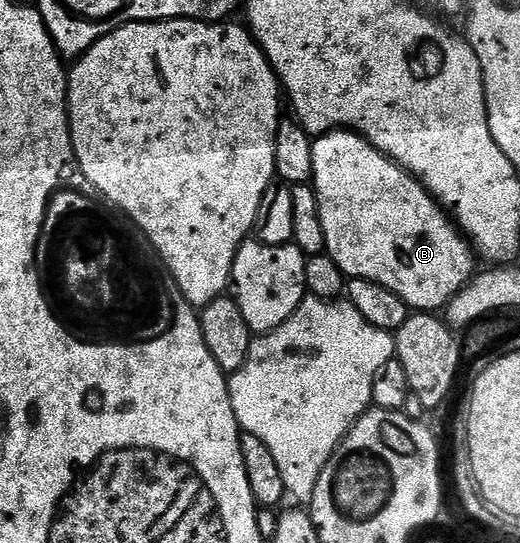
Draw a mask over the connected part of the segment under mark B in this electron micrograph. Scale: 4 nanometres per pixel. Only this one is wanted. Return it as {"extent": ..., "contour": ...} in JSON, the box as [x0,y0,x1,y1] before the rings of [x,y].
{"extent":[312,130,476,314],"contour":[[[339,130],[317,137],[312,150],[312,166],[312,187],[320,206],[320,223],[324,225],[325,255],[331,256],[348,278],[376,282],[392,290],[407,308],[431,314],[445,309],[450,299],[474,279],[476,253],[446,209],[411,172],[405,172],[396,161],[389,160],[364,136]]]}

